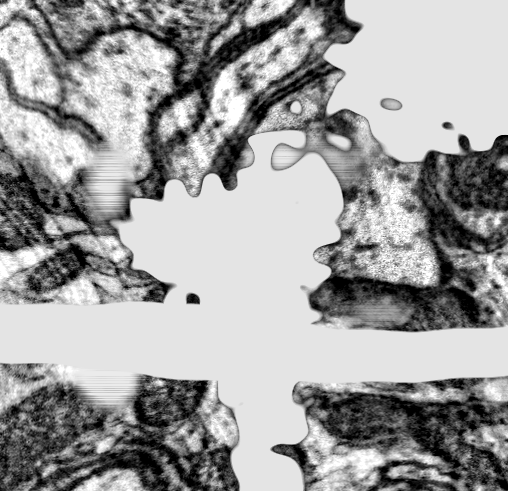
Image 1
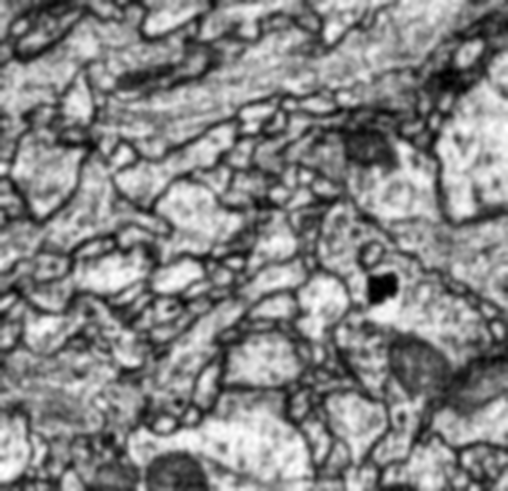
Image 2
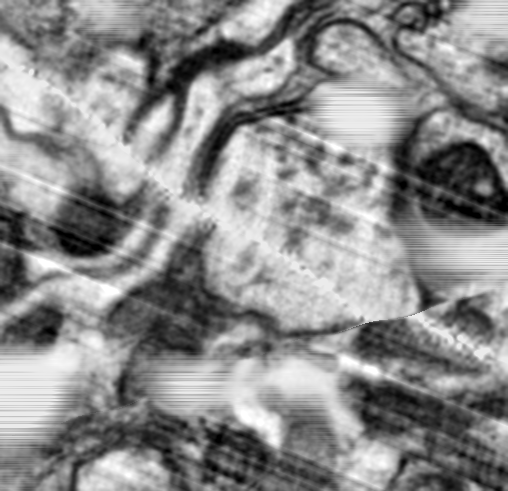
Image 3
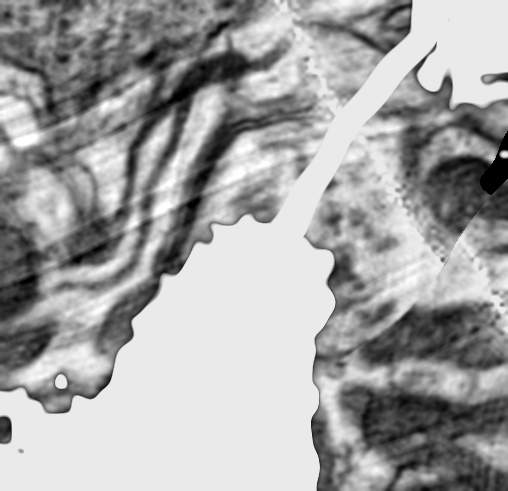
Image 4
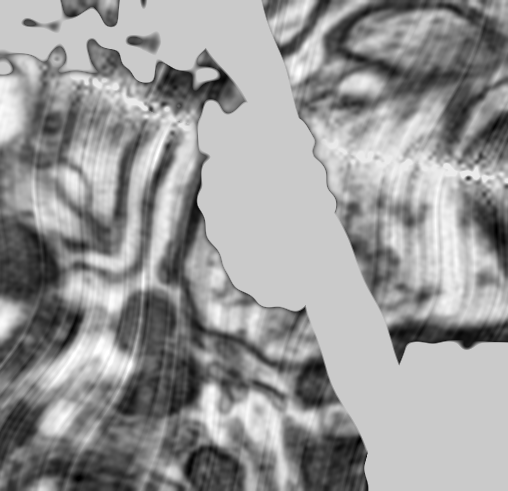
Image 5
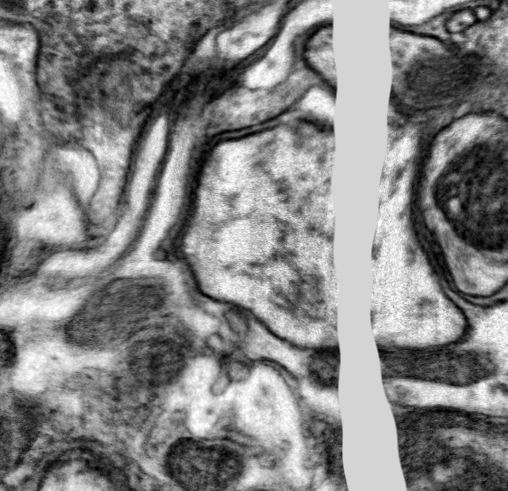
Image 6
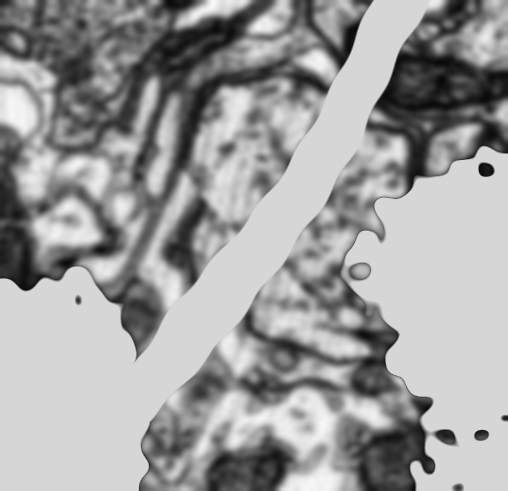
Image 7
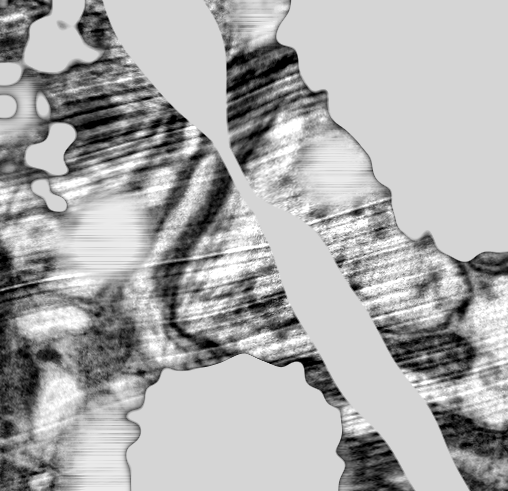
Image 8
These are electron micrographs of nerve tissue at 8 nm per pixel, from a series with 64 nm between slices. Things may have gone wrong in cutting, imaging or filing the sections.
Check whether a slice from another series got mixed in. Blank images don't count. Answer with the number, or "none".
2

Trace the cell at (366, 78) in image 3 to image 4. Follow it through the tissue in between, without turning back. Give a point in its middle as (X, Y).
(351, 65)

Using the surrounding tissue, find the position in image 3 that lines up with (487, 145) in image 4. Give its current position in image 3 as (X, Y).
(477, 129)

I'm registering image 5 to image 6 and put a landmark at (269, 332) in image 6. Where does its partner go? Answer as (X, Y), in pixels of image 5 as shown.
(259, 360)

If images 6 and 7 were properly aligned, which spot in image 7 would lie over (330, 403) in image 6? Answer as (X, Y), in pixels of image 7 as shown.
(370, 406)

